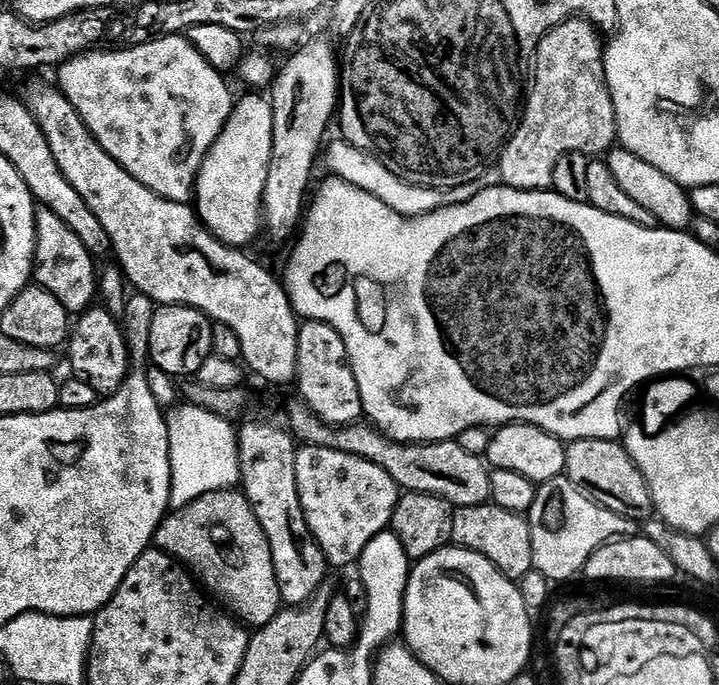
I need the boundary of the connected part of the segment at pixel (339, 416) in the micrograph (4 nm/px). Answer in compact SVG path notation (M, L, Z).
M305 319L300 324L294 384L300 387L300 396L305 400L301 401L308 411L323 424L345 426L357 423L364 416L358 382L354 378L354 370L348 364L346 342L342 342L336 328L323 324L321 320Z

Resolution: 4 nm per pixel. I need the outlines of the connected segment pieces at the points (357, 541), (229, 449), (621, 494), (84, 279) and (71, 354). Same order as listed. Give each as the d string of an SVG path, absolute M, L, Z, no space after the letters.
M313 444L301 447L296 454L298 498L312 537L324 551L329 565L355 565L366 546L392 523L392 515L402 490L382 470L366 458Z
M189 403L175 407L166 419L172 467L170 505L173 509L185 508L190 502L202 498L202 494L232 490L240 484L240 446L231 419Z
M574 440L565 447L564 453L564 475L582 494L627 520L643 522L653 515L650 486L623 443L614 440Z
M43 206L37 207L34 280L39 287L50 290L50 294L54 294L54 298L58 298L58 302L62 302L62 306L70 314L83 313L97 299L98 269L96 270L92 264L95 264L94 258L86 250L86 246L82 246L82 242L78 242L78 234L74 234L74 230L70 230L70 226L66 226L66 222L62 222L62 218L58 218L58 214L54 214L54 210Z
M92 306L71 325L70 339L67 341L68 360L72 363L75 375L96 391L97 397L112 396L130 375L130 353L124 341L124 329L104 306Z

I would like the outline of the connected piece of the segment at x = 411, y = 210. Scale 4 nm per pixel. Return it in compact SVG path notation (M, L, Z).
M337 138L332 145L327 145L326 158L328 154L328 168L333 177L338 180L345 180L350 186L358 186L366 190L366 194L374 194L390 210L394 210L402 216L409 218L414 216L425 216L428 212L436 212L439 208L449 208L455 204L466 202L480 193L481 185L479 183L467 184L466 186L454 186L447 190L439 188L423 188L417 184L407 184L404 180L398 178L378 158L368 155L368 153L358 150L353 144L348 143L343 138Z

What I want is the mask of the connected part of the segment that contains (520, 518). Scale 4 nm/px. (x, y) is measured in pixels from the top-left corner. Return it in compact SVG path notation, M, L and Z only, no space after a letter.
M489 502L456 508L452 544L470 550L474 554L482 554L482 558L491 562L507 580L518 582L527 572L533 571L534 542L530 538L527 515L502 510L502 506L497 504Z

